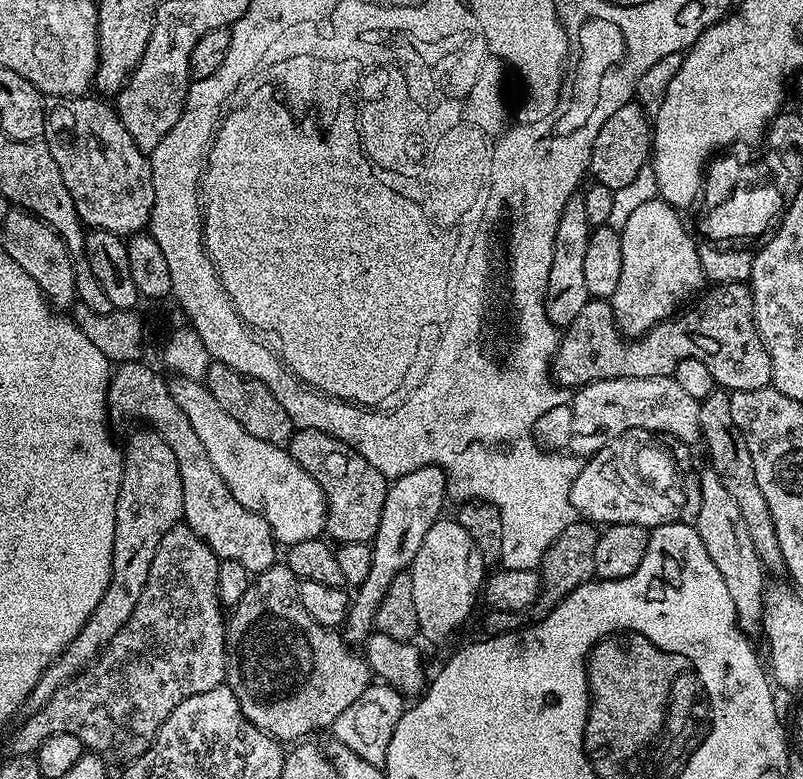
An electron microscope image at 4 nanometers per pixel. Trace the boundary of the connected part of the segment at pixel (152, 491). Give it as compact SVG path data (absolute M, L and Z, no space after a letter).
M155 430L144 431L148 432L134 433L129 438L128 445L123 445L122 448L124 469L116 503L112 573L110 582L106 586L106 594L102 594L102 602L98 602L98 606L94 606L94 614L90 614L90 618L82 626L82 630L78 630L78 634L64 647L62 654L57 656L55 662L44 671L42 678L38 678L34 690L30 690L24 703L24 708L29 713L39 712L42 706L46 706L46 702L50 702L50 698L54 698L54 690L58 690L66 681L77 676L79 672L83 672L99 656L101 648L111 642L114 634L118 634L118 630L122 630L122 626L126 626L134 606L138 606L138 598L146 586L146 578L150 574L150 566L158 554L162 538L176 524L181 523L184 503L182 502L182 474L178 474L178 458L174 458L174 450L170 450L170 446Z

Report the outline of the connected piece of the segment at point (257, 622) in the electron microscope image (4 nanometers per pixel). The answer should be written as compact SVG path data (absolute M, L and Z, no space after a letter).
M277 562L265 572L255 573L246 594L242 594L240 601L231 609L226 624L228 688L234 698L238 698L248 722L281 742L300 742L319 728L331 729L342 710L362 698L374 680L367 660L350 647L339 631L323 628L310 618L310 614L306 614L298 598L299 589L300 581L288 569L287 563Z

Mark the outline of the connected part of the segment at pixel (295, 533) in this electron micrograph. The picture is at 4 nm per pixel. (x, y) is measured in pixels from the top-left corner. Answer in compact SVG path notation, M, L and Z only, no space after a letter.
M177 377L169 383L169 388L171 396L189 419L194 434L201 439L208 459L227 483L235 500L267 518L277 543L291 546L317 539L325 531L327 504L321 487L295 462L285 447L265 442L243 429L219 405L203 381Z

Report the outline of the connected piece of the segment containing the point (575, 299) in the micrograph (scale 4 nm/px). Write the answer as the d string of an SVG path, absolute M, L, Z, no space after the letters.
M574 198L566 202L566 210L562 210L562 218L558 218L558 230L554 234L554 258L550 262L550 278L546 282L544 295L544 312L551 324L567 326L574 322L590 298L586 290L585 259L586 242L592 230L593 225L586 218L583 199Z

